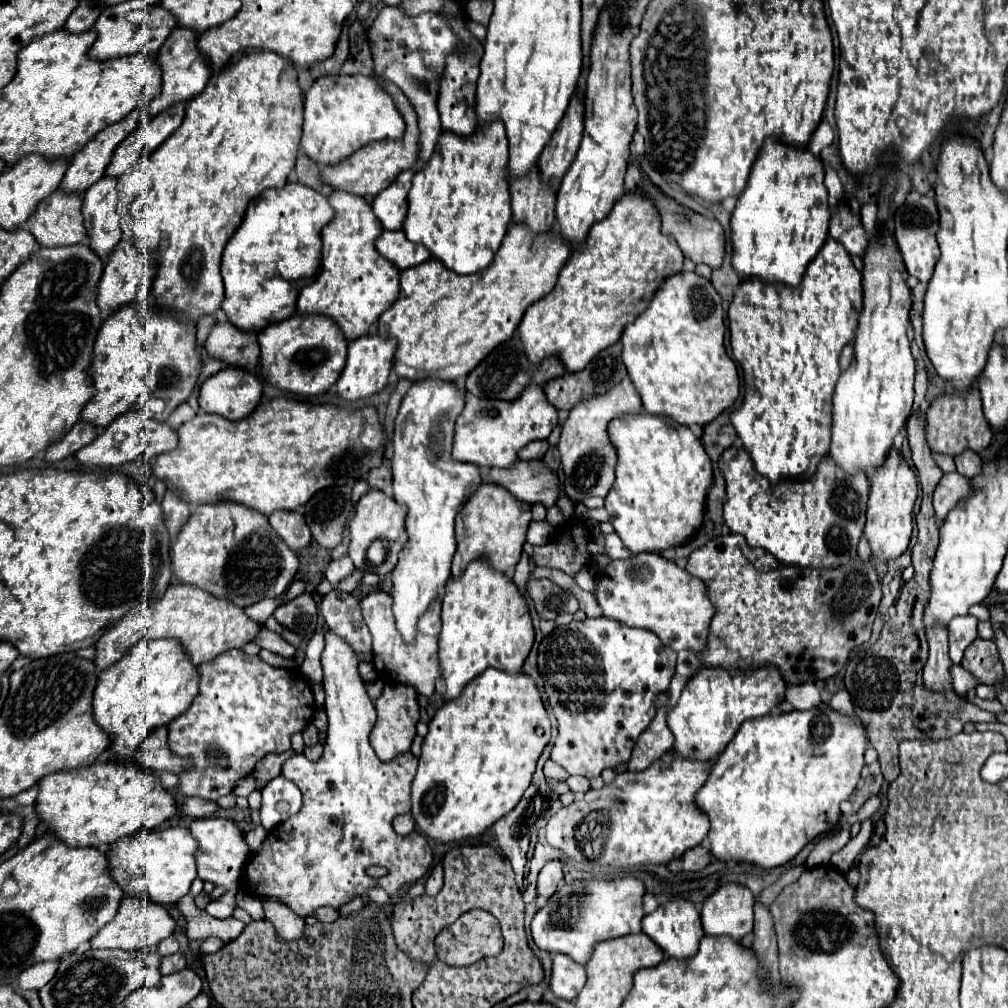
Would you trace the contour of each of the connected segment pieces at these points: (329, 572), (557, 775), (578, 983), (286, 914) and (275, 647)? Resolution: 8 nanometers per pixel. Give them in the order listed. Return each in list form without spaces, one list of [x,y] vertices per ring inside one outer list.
[[[342,557],[338,561],[332,561],[326,569],[326,579],[332,583],[332,585],[338,585],[342,579],[346,579],[350,573],[354,573],[354,567],[352,567],[352,561],[348,557]]]
[[[550,759],[544,764],[543,772],[546,777],[557,779],[558,781],[563,781],[570,776],[562,767]]]
[[[556,955],[550,975],[550,991],[560,999],[576,999],[586,983],[584,965],[568,959],[568,955]]]
[[[262,899],[262,905],[264,905],[264,919],[274,923],[276,935],[282,941],[286,941],[286,943],[296,941],[300,937],[300,933],[304,933],[306,921],[300,919],[298,915],[294,915],[294,911],[288,911],[280,903],[272,903],[266,899]]]
[[[260,627],[258,635],[252,639],[252,643],[256,643],[260,649],[268,649],[268,651],[272,651],[276,655],[286,657],[286,659],[292,659],[294,651],[296,651],[290,643],[286,643],[278,633],[270,631],[268,627]]]

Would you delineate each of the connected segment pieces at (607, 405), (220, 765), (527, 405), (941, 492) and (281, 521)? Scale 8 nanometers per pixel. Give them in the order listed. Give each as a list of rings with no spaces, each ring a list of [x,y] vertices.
[[[624,377],[604,399],[592,399],[592,403],[584,403],[584,407],[576,407],[576,411],[570,411],[564,427],[562,437],[558,443],[560,451],[560,463],[564,471],[564,491],[570,499],[584,501],[586,497],[598,495],[606,497],[612,483],[614,483],[614,463],[616,453],[614,447],[608,443],[606,425],[610,419],[622,413],[638,413],[642,409],[642,401],[638,391],[634,389],[632,381]]]
[[[230,649],[216,657],[214,661],[202,663],[198,667],[200,675],[200,691],[190,705],[190,709],[176,717],[168,725],[168,747],[180,759],[190,759],[194,765],[186,767],[178,773],[180,783],[176,791],[180,795],[198,795],[210,801],[218,801],[220,797],[228,795],[234,785],[254,771],[254,765],[268,753],[284,753],[290,749],[290,737],[296,731],[304,731],[304,727],[312,721],[312,695],[310,689],[304,685],[302,689],[294,689],[294,671],[290,669],[276,669],[264,663],[258,655],[250,657],[240,649]]]
[[[528,387],[520,399],[508,403],[498,399],[482,399],[472,393],[464,395],[464,411],[456,419],[452,459],[472,463],[476,467],[502,467],[508,469],[516,463],[518,451],[538,439],[548,439],[558,423],[558,411],[544,399],[542,387]]]
[[[946,473],[936,491],[934,491],[934,511],[938,519],[946,519],[946,515],[966,497],[970,497],[974,493],[974,487],[970,483],[968,477],[960,475],[960,473]]]
[[[276,511],[270,515],[270,525],[276,535],[292,549],[300,551],[310,543],[310,529],[300,513],[294,511]]]

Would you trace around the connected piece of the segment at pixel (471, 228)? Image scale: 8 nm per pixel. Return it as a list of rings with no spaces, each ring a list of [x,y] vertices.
[[[500,121],[492,123],[492,127],[476,129],[472,139],[456,139],[446,131],[440,135],[440,143],[428,167],[418,171],[412,179],[412,189],[408,193],[408,213],[402,225],[402,231],[412,243],[422,243],[432,257],[436,257],[446,269],[460,275],[474,275],[486,269],[512,221],[512,211],[508,203],[508,181],[504,179],[504,167],[508,165],[508,139],[504,135],[504,125]]]

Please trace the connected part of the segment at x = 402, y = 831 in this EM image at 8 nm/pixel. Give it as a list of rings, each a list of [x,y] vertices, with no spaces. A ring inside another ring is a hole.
[[[406,813],[406,815],[398,815],[398,817],[394,817],[392,827],[394,827],[394,831],[396,831],[398,835],[408,835],[408,833],[412,833],[412,831],[414,831],[412,815]]]

